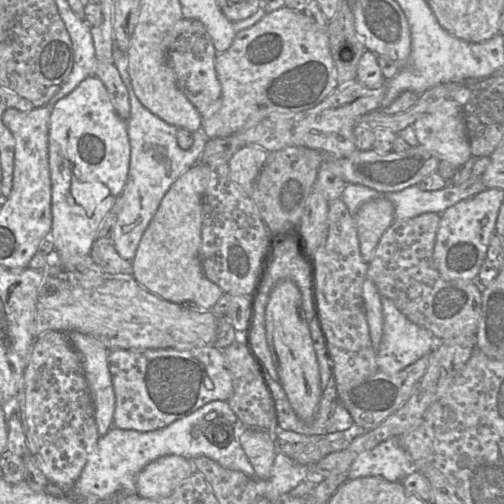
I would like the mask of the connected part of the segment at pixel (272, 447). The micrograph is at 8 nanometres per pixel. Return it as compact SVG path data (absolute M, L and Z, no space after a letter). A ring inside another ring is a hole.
M248 427L241 435L240 443L257 477L261 480L269 479L276 452L279 451L269 432Z

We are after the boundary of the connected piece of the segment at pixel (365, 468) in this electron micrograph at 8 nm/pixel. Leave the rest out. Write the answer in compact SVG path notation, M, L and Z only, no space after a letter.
M389 438L356 457L350 467L348 480L377 476L390 482L401 482L416 471L416 464L403 450L398 438Z

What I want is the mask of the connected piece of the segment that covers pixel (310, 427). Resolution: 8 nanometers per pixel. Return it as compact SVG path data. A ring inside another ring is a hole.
M333 375L321 391L319 406L311 422L301 420L292 431L304 435L321 435L349 429L354 423L349 411L342 404Z

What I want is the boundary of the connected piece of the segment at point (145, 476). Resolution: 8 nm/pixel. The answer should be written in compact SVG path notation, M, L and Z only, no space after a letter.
M166 455L146 465L137 475L136 493L142 498L161 499L169 496L193 473L191 461L178 455Z

